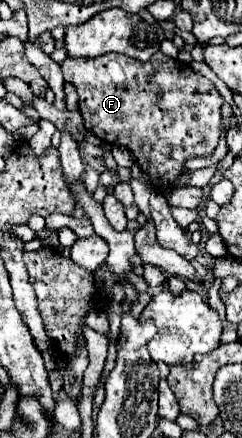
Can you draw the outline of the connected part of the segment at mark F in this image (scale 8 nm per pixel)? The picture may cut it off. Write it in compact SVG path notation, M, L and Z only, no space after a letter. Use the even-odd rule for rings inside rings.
M110 52L94 60L66 58L62 74L64 80L74 84L78 92L78 110L84 118L84 126L100 140L110 140L112 144L130 150L140 170L150 176L150 186L154 190L170 190L184 172L182 168L188 158L212 156L218 146L222 96L208 78L178 60L164 56L162 52L156 52L148 62L130 60L130 56L122 56L118 52Z

